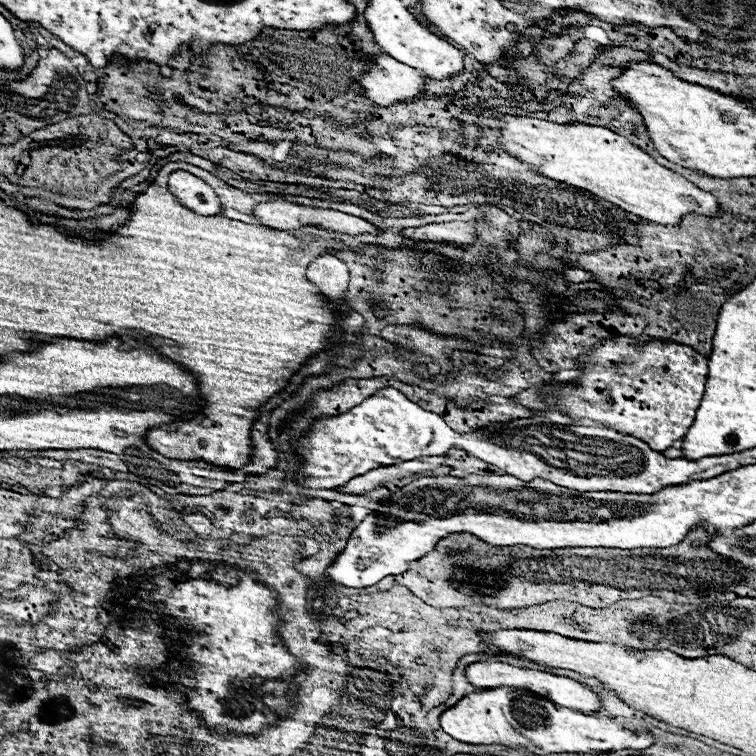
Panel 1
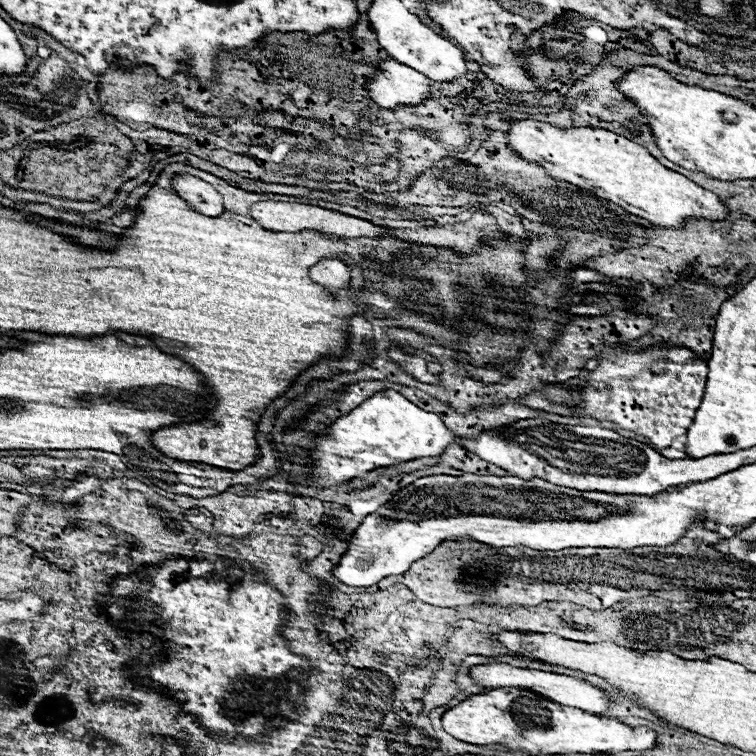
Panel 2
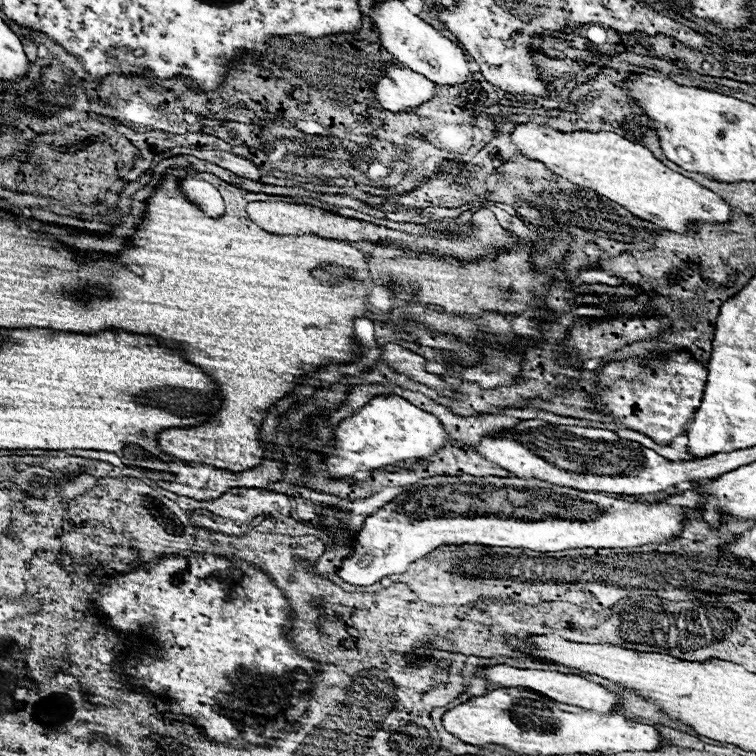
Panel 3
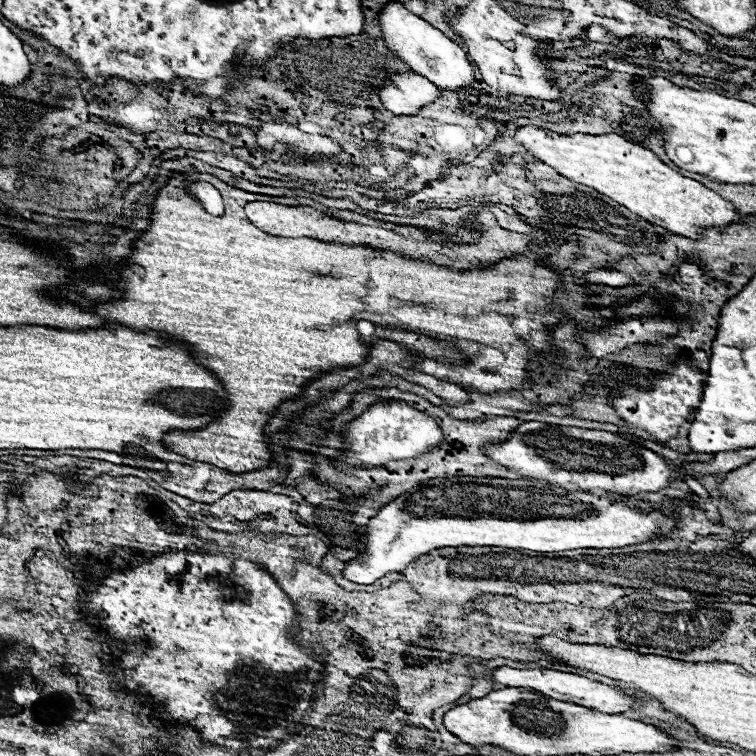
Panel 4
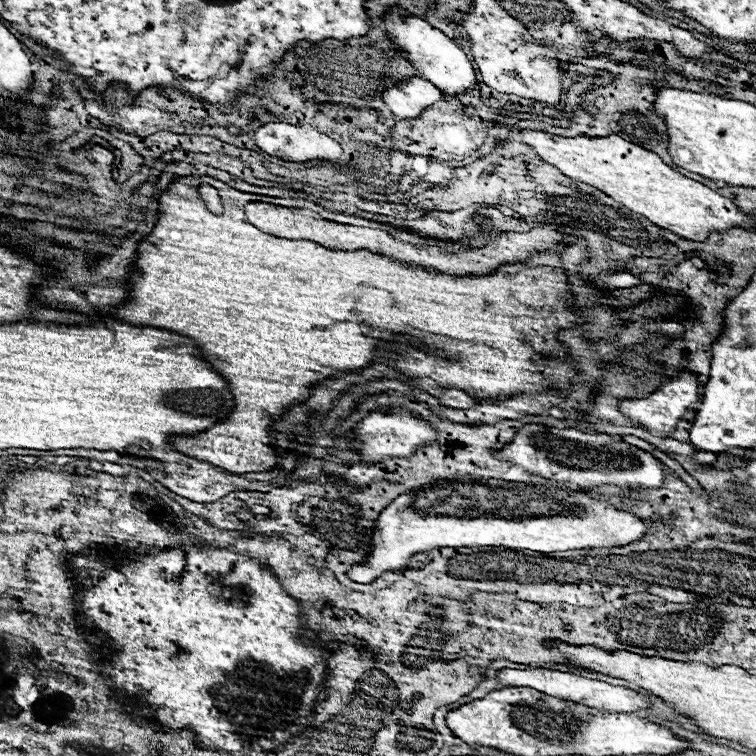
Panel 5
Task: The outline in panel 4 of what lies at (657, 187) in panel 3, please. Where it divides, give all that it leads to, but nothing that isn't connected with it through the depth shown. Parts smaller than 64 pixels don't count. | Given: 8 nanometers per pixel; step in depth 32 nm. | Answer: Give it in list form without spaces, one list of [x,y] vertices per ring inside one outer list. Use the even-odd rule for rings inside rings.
[[[524,126],[516,130],[514,140],[568,180],[606,194],[608,198],[626,206],[630,212],[670,230],[672,234],[700,240],[706,228],[724,228],[742,220],[732,202],[712,192],[704,184],[674,172],[654,152],[624,140],[618,134],[562,136],[550,130]]]

